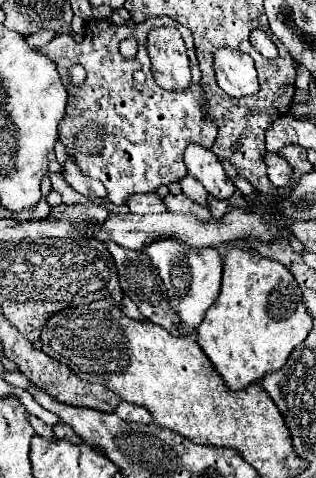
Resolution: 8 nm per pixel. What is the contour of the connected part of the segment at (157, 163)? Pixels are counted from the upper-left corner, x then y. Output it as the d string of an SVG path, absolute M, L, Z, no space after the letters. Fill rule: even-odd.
M108 19L88 21L82 43L76 43L72 35L66 33L54 35L50 43L38 47L56 63L68 89L66 115L60 121L58 139L86 177L104 183L108 201L114 205L126 205L130 195L156 191L162 185L180 181L188 173L182 161L184 149L190 143L210 149L216 137L216 125L210 123L210 119L204 119L204 91L200 91L198 83L200 69L196 55L188 57L192 71L190 87L182 91L164 91L156 85L150 71L146 51L148 21L130 27L130 31L138 37L138 52L134 59L120 55L120 37L114 35L110 39ZM74 65L82 65L88 73L80 89L70 85L68 71Z

